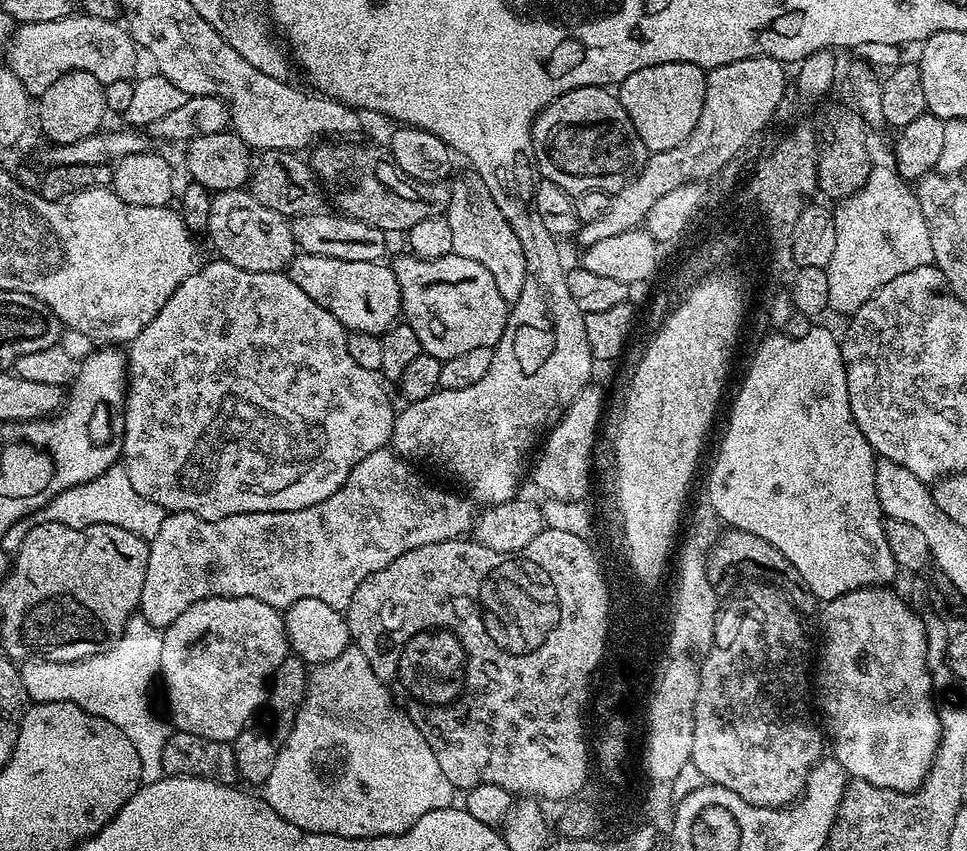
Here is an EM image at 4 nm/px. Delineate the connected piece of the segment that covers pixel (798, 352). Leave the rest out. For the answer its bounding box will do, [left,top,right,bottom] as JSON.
[708,326,898,602]

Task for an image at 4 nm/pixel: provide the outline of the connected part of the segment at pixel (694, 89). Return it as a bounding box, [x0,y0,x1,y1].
[618,60,707,153]

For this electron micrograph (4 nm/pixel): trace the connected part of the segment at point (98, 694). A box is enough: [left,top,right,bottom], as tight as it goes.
[19,614,170,785]

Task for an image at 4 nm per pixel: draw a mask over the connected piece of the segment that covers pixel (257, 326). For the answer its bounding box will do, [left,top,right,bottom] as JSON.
[122,258,396,520]

